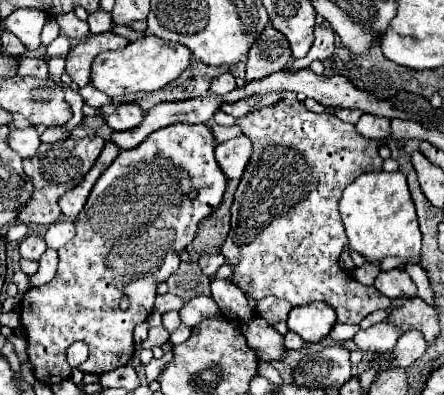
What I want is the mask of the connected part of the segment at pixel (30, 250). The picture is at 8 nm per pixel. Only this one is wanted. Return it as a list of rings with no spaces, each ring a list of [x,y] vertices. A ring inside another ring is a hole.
[[[30,234],[20,242],[20,256],[28,260],[38,260],[46,252],[46,242],[42,236]]]

